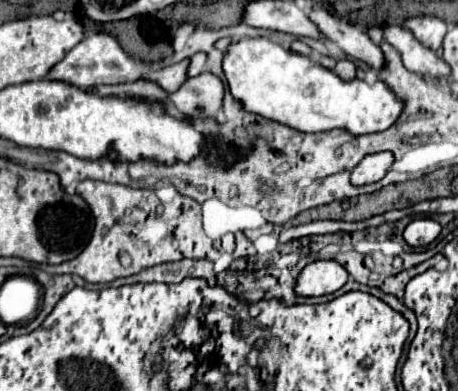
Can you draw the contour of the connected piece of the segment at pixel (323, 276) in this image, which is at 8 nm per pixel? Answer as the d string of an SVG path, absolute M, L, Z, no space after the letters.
M313 261L297 277L295 291L301 297L327 295L341 289L347 277L347 271L337 261Z

